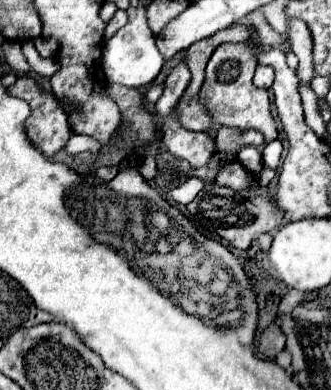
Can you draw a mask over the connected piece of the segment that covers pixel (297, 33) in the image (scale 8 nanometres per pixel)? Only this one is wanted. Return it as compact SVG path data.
M291 19L287 39L289 39L289 45L291 45L293 53L299 57L299 71L297 71L299 81L309 83L309 79L313 77L311 35L309 35L309 29L302 19Z

